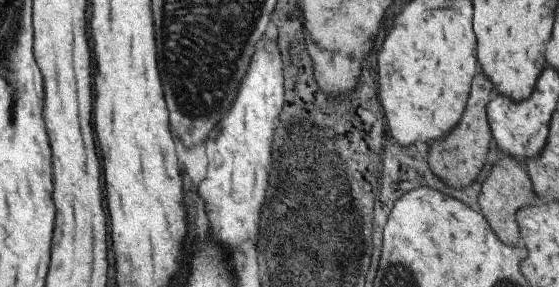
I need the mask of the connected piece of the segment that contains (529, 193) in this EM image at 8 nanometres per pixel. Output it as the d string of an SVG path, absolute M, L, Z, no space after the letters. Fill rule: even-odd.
M502 156L483 179L477 201L486 223L490 225L494 235L506 245L516 245L518 241L518 229L514 221L518 209L538 203L527 170L523 171L522 165L510 156Z

